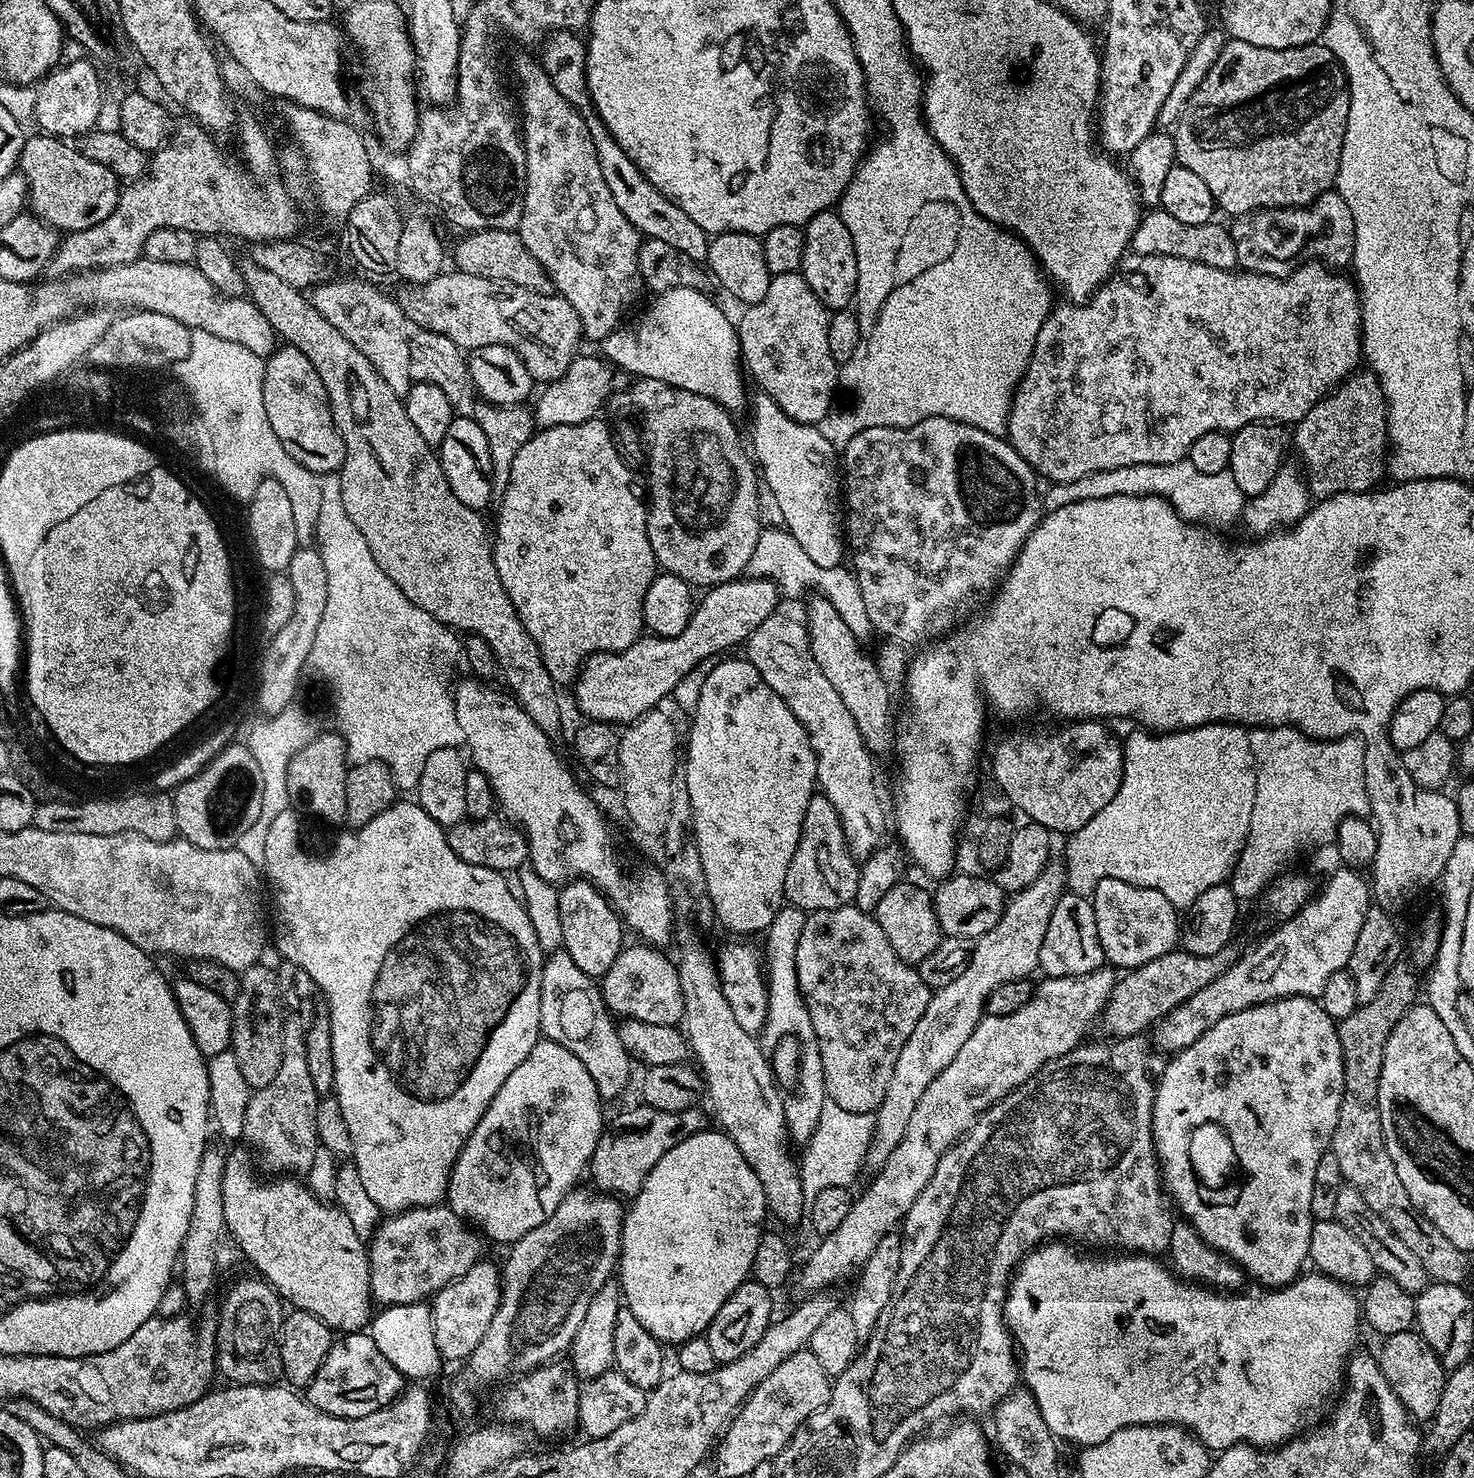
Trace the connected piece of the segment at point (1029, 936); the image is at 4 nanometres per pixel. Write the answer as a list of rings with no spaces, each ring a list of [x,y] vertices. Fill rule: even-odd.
[[[1049,863],[1044,872],[1026,886],[1026,890],[1011,893],[1004,905],[1002,918],[998,918],[998,926],[979,936],[971,945],[966,970],[962,970],[950,986],[933,991],[926,1014],[918,1018],[914,1034],[906,1038],[906,1046],[902,1046],[902,1054],[898,1054],[898,1062],[894,1062],[894,1074],[890,1074],[886,1098],[882,1098],[880,1107],[874,1113],[876,1125],[866,1155],[867,1167],[880,1169],[886,1158],[890,1158],[894,1146],[902,1142],[902,1134],[906,1134],[906,1126],[910,1122],[910,1114],[914,1114],[914,1106],[918,1106],[918,1098],[922,1098],[926,1086],[930,1086],[930,1082],[934,1082],[934,1078],[938,1078],[938,1074],[954,1062],[966,1038],[974,1034],[978,1022],[984,1019],[988,995],[1002,983],[1029,979],[1031,972],[1039,969],[1042,938],[1046,936],[1046,926],[1050,926],[1050,914],[1054,914],[1054,906],[1065,891],[1066,869],[1063,863]]]

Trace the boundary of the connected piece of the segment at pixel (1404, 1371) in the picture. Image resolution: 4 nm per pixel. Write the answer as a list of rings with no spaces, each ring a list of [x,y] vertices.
[[[1415,1330],[1387,1337],[1383,1344],[1384,1349],[1378,1352],[1378,1363],[1382,1374],[1390,1382],[1394,1394],[1398,1394],[1409,1416],[1417,1421],[1431,1421],[1432,1415],[1438,1410],[1438,1398],[1442,1398],[1446,1375],[1438,1354],[1430,1350],[1430,1346]]]

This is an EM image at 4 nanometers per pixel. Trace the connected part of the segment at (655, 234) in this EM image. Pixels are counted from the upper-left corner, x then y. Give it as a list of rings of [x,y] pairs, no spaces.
[[[570,40],[562,45],[555,56],[549,58],[548,62],[545,61],[543,69],[554,82],[555,89],[567,101],[570,101],[577,111],[584,113],[587,133],[590,134],[591,141],[594,143],[602,178],[605,179],[606,186],[609,187],[610,194],[613,195],[614,202],[618,205],[618,210],[626,215],[626,220],[634,225],[636,231],[643,237],[669,243],[670,246],[675,246],[681,250],[682,254],[689,255],[692,260],[703,263],[708,257],[709,233],[702,230],[690,218],[690,214],[686,214],[673,200],[666,198],[646,178],[644,172],[638,170],[637,164],[622,150],[622,146],[619,146],[617,140],[610,134],[609,127],[602,122],[601,116],[595,112],[590,112],[592,104],[588,88],[587,57],[587,45],[582,40]]]

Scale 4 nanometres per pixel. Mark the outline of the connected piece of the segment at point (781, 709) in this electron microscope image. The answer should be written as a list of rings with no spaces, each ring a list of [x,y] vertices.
[[[746,658],[740,660],[724,660],[721,664],[713,663],[707,669],[705,680],[702,684],[702,694],[698,694],[698,706],[691,713],[692,729],[688,732],[688,757],[683,757],[682,767],[686,778],[686,790],[690,794],[690,806],[692,807],[691,835],[704,871],[704,890],[708,893],[712,903],[712,911],[715,919],[720,920],[732,932],[741,932],[741,937],[748,938],[751,932],[767,933],[770,922],[774,922],[774,914],[778,914],[780,908],[785,907],[784,887],[786,886],[786,870],[790,870],[790,858],[794,858],[794,850],[798,846],[798,838],[802,832],[802,818],[806,814],[806,806],[810,798],[817,791],[816,781],[816,756],[811,749],[808,732],[800,724],[798,718],[787,708],[782,700],[766,684],[762,674],[751,665]]]

